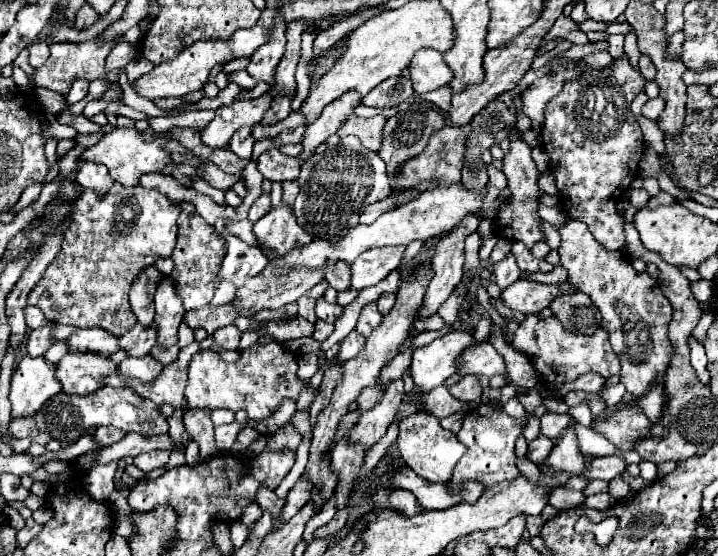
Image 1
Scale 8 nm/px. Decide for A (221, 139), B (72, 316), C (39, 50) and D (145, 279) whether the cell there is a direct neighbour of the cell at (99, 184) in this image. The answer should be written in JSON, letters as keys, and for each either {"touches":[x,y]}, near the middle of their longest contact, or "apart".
{"A":"apart","B":{"touches":[95,193]},"C":"apart","D":"apart"}

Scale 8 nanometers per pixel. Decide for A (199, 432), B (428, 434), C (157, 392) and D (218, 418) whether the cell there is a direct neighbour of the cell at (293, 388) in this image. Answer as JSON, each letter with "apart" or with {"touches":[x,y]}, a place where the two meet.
{"A":{"touches":[200,408]},"B":"apart","C":{"touches":[187,377]},"D":{"touches":[225,408]}}

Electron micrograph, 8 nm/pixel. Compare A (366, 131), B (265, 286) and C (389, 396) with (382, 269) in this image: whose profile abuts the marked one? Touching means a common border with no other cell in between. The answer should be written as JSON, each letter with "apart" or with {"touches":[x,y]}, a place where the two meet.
{"A":"apart","B":{"touches":[378,247]},"C":"apart"}

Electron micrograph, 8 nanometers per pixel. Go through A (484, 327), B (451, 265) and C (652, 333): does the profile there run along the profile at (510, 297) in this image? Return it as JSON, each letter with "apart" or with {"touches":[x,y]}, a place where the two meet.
{"A":"apart","B":"apart","C":{"touches":[574,284]}}

